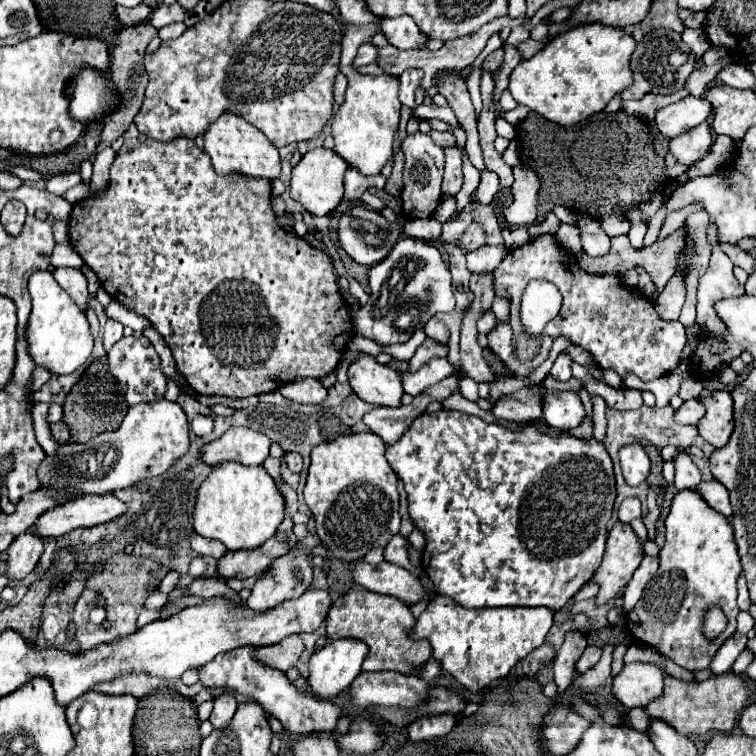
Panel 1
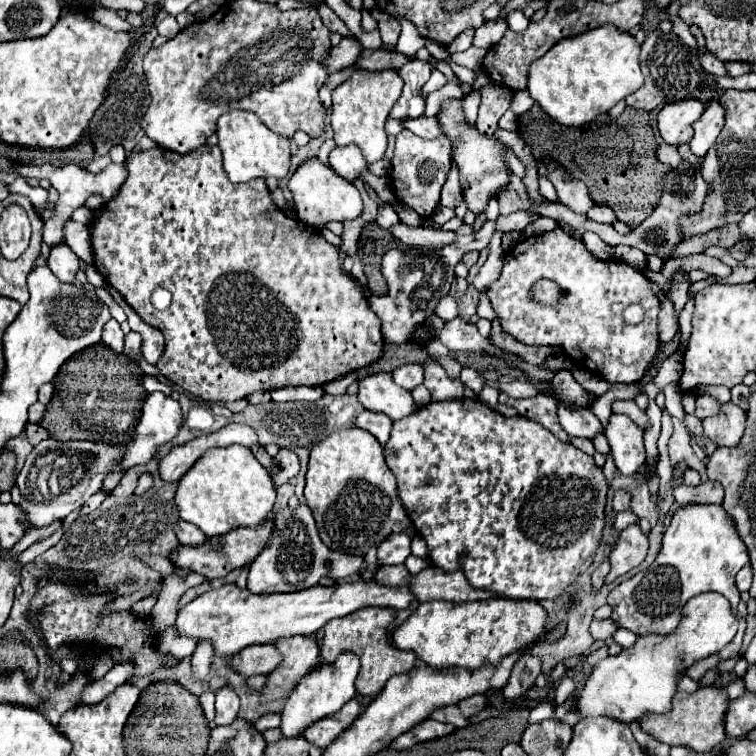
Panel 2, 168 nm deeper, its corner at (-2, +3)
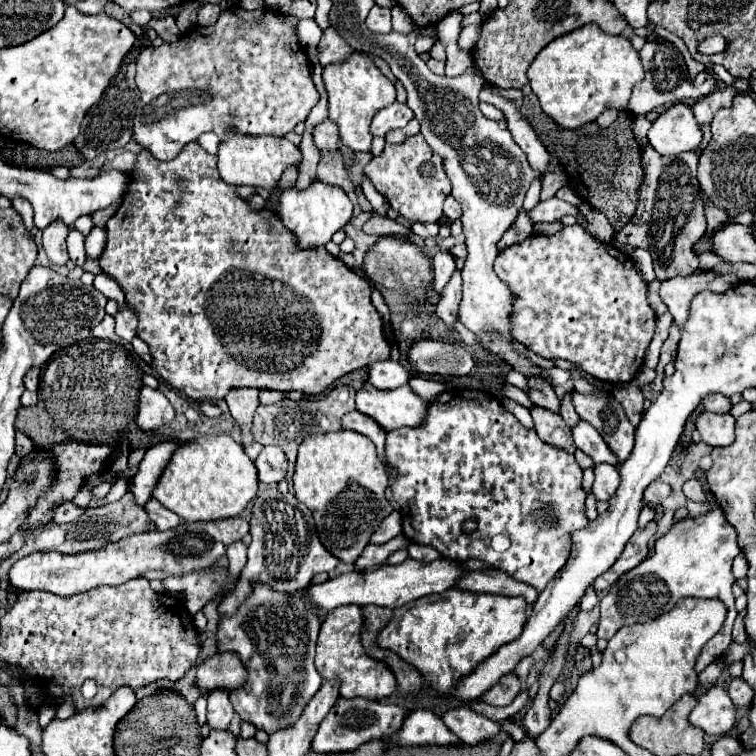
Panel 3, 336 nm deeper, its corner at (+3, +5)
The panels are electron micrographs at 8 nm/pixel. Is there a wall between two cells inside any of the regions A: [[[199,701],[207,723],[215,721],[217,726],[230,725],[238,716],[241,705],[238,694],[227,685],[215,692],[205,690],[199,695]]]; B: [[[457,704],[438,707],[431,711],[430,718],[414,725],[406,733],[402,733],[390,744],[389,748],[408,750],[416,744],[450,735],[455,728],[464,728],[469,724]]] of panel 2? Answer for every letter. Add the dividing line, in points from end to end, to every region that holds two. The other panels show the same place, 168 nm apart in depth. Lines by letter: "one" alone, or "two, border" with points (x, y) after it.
A: two, border (215, 692), (214, 706), (214, 720)
B: two, border (430, 718), (448, 722), (454, 728)

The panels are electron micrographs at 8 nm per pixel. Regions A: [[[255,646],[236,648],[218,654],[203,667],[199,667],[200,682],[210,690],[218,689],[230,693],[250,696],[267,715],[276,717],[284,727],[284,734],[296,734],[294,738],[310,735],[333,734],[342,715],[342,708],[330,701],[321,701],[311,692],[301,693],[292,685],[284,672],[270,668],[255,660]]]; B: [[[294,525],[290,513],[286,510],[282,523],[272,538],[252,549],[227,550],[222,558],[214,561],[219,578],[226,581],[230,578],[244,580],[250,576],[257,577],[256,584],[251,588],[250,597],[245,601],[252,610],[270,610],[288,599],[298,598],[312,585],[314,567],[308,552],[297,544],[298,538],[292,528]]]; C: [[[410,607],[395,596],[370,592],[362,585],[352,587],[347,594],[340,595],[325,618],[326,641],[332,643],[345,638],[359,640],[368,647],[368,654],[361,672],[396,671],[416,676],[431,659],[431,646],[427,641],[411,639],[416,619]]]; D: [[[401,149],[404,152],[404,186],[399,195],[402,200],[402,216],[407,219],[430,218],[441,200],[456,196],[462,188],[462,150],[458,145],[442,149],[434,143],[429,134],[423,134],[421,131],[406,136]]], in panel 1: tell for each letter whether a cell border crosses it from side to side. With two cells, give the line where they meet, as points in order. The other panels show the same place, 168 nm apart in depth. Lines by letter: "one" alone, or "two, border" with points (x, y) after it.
A: one
B: two, border (297, 545), (290, 547), (284, 553), (275, 557), (265, 570), (256, 576)
C: one
D: two, border (444, 149), (444, 169), (440, 185), (440, 197), (442, 199)

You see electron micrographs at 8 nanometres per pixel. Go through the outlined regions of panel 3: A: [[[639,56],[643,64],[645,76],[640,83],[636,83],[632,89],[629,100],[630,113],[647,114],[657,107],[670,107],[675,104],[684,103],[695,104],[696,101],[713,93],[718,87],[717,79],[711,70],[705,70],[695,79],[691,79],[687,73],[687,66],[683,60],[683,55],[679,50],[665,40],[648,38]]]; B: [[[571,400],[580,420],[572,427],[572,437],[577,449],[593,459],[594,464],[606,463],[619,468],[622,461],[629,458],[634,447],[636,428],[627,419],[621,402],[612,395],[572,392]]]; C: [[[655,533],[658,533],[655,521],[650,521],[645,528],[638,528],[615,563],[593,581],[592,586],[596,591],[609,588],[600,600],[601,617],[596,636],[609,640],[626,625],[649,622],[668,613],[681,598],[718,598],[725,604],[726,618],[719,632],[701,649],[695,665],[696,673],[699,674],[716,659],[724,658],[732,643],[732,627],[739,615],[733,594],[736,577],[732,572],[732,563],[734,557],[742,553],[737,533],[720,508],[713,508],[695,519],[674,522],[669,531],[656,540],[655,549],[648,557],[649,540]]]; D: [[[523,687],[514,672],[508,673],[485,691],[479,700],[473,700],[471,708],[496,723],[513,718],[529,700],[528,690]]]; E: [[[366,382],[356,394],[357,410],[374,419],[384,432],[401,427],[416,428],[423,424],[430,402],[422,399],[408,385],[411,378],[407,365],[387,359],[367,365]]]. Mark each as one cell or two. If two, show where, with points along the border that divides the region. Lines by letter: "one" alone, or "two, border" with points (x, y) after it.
A: one
B: two, border (580, 420), (588, 422), (600, 434), (608, 448), (621, 462)
C: two, border (648, 557), (627, 570), (609, 588)
D: two, border (523, 688), (510, 702), (503, 706), (493, 706), (477, 700)
E: two, border (366, 382), (380, 389), (391, 389), (401, 384), (407, 384)

